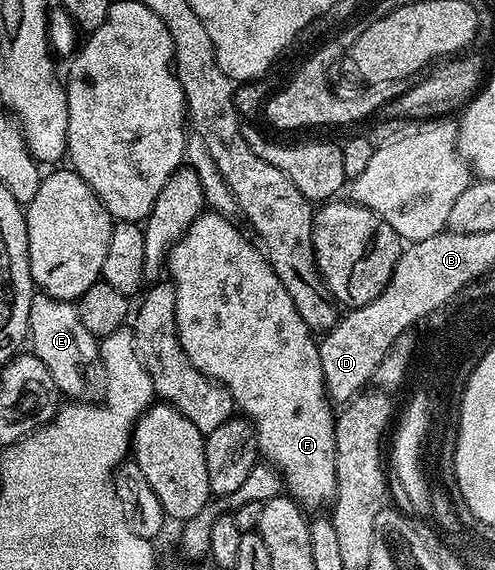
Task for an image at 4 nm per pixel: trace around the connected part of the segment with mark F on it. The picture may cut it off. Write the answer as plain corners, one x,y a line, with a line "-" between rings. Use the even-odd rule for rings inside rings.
204,211
194,220
192,227
188,227
185,235
170,248
168,277
170,273
169,280
176,291
174,322
178,328
180,347
184,351
184,355
188,355
192,367
196,367
196,371
200,371
204,376
223,385
232,395
235,406
252,422
254,437
258,440
258,452
281,474
285,492
307,510
318,509
325,501
326,504
333,502
334,493
338,490
336,487
336,431
334,430
336,409
331,402
330,394
326,392
324,371
320,367
318,341
308,327
308,323
304,323
304,319
300,319
300,311
296,311
296,303
292,303
292,295
288,295
284,283
280,283
280,279
274,268
271,267
265,252
253,240
250,242
230,221
233,220
225,213

